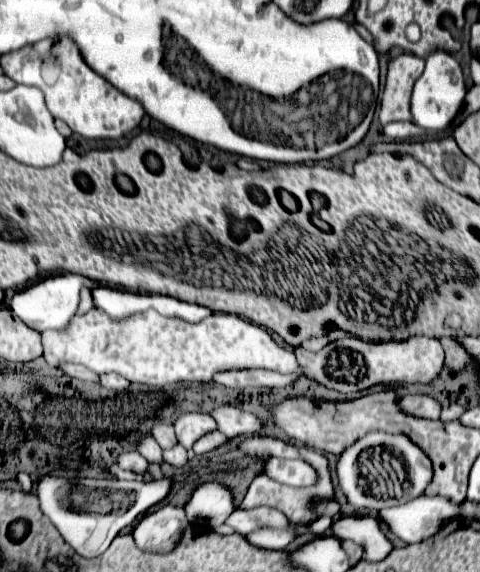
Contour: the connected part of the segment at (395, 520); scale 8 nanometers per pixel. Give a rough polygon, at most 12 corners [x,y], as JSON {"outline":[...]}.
{"outline":[[441,496],[379,512],[389,532],[415,544],[455,518]]}

